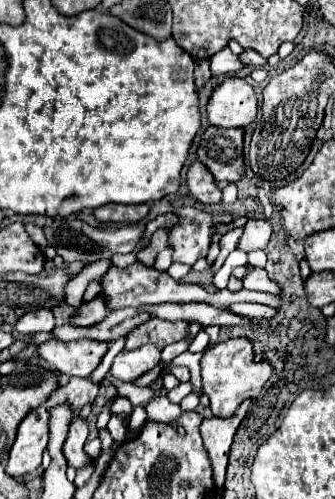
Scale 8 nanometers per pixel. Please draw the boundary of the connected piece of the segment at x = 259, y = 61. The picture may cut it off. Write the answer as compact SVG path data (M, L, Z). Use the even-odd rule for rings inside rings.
M245 51L243 55L239 55L239 59L247 65L247 67L265 67L267 65L267 59L265 57L259 57L255 51Z

